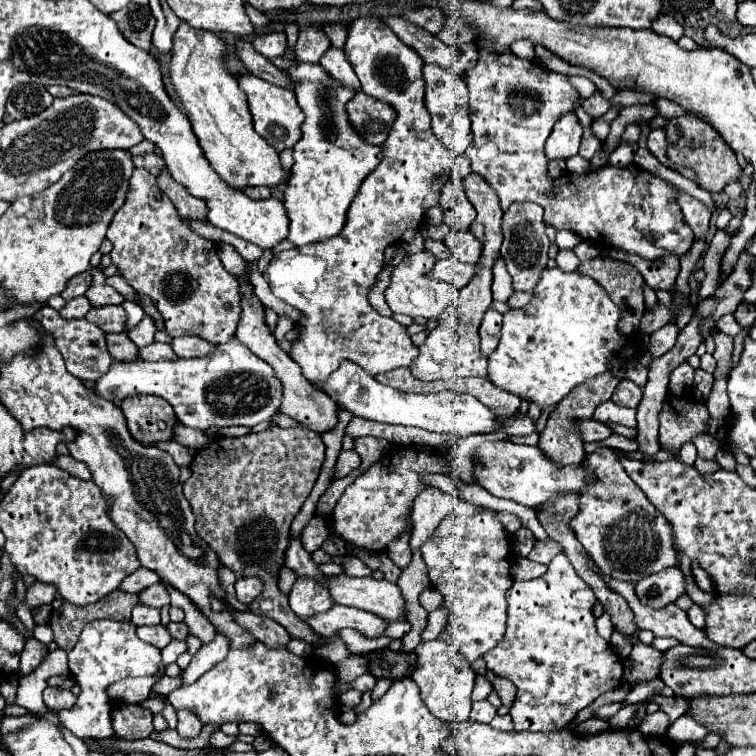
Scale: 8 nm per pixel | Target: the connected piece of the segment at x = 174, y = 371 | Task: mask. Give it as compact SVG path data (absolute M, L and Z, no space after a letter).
M235 336L219 344L211 354L189 360L169 362L113 362L109 372L97 380L95 392L115 404L125 396L153 394L165 398L177 418L191 428L207 430L207 426L255 426L269 420L281 406L283 388L273 368L257 358Z

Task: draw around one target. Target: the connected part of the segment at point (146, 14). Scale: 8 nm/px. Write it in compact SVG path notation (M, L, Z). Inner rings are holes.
M129 4L123 10L117 10L111 14L111 18L117 22L121 34L139 48L149 50L151 48L151 34L155 28L155 18L151 14L149 6Z

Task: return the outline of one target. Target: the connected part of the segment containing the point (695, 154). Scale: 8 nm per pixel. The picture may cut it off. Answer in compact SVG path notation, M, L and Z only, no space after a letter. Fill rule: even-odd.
M695 116L671 118L669 126L665 128L665 132L667 132L667 140L669 140L667 154L669 154L671 162L687 166L687 168L693 168L697 172L699 186L703 190L715 194L715 192L721 192L727 182L737 180L741 166L737 164L737 158L735 158L733 150L701 118L695 118Z

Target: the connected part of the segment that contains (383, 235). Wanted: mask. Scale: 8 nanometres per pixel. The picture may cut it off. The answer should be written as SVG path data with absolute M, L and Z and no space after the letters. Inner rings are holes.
M363 14L355 18L347 26L347 42L345 42L345 54L351 62L359 82L361 90L377 100L383 100L391 104L397 110L397 120L391 128L389 138L385 140L383 148L383 160L381 164L363 180L359 194L353 198L349 210L347 210L347 224L339 232L339 236L333 236L331 240L307 244L301 248L291 248L285 252L279 252L269 262L267 270L263 272L263 278L269 282L273 294L293 306L301 312L301 318L297 322L297 340L291 346L289 356L301 366L303 376L313 382L325 380L331 372L339 368L341 360L351 360L359 364L365 372L371 376L389 372L399 366L409 366L417 358L417 346L411 342L411 336L407 334L407 326L395 322L393 318L385 318L379 312L375 312L367 300L369 290L375 286L377 276L385 268L385 248L391 244L399 244L403 232L407 230L419 230L423 226L425 212L437 204L441 196L441 188L449 182L449 150L439 142L439 138L431 130L431 114L423 104L425 96L425 80L421 74L423 58L403 44L387 24L371 14ZM305 256L319 256L325 262L325 270L307 270L305 268Z

